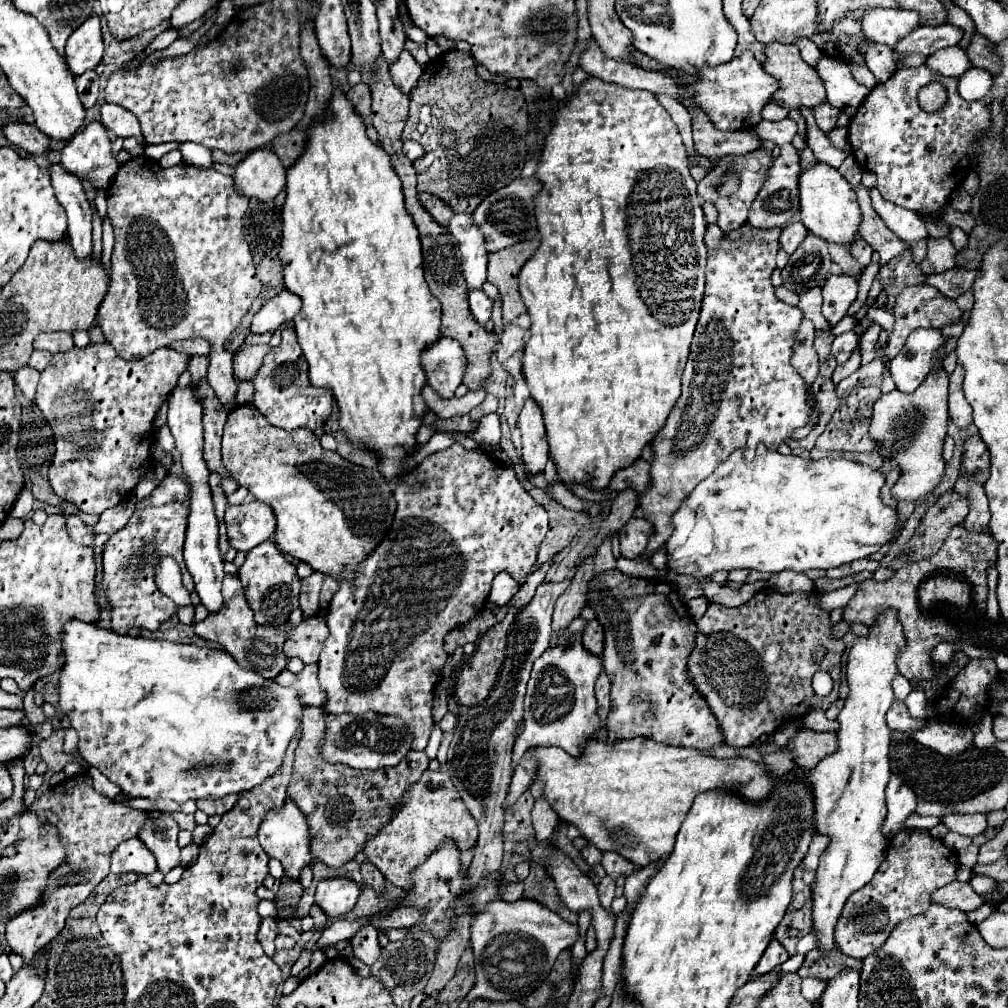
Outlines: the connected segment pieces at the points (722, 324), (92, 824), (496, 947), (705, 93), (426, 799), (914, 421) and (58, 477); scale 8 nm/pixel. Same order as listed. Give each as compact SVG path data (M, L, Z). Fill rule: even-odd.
M744 223L740 229L724 233L718 247L708 249L706 291L690 347L690 357L682 375L682 395L676 401L664 429L652 441L652 485L638 499L640 509L656 527L648 543L646 557L650 557L672 535L672 515L680 509L684 497L688 497L688 493L692 493L700 481L712 475L716 465L724 461L734 449L746 451L760 443L764 443L768 449L778 449L778 445L794 429L804 427L814 413L808 385L790 363L796 333L804 315L798 307L780 301L770 281L772 271L776 269L776 255L780 251L780 231L780 227L756 229Z
M88 773L68 777L60 785L50 787L34 803L34 811L60 829L60 839L68 849L68 863L52 873L52 881L48 881L48 899L44 899L44 905L30 909L30 913L20 913L20 917L12 917L12 921L6 923L6 941L12 953L18 953L24 963L28 963L38 949L60 933L70 909L86 901L94 887L110 873L108 861L112 847L136 837L136 829L140 829L140 821L144 821L144 811L128 805L116 805L112 799L96 793Z
M490 901L484 911L476 913L470 927L470 943L476 959L476 985L466 1001L520 1001L532 995L548 981L560 951L568 949L576 939L578 927L566 923L538 901Z
M750 51L734 55L728 63L710 69L698 69L698 77L694 83L688 83L678 75L670 75L670 77L674 79L676 85L684 89L680 95L680 103L686 109L700 107L714 123L714 127L720 131L754 129L762 121L764 105L772 101L772 95L780 87L780 83L764 71L764 67L752 57Z
M428 769L424 777L416 785L412 785L408 797L404 797L404 809L400 809L400 813L392 817L392 823L388 823L384 831L368 841L364 853L392 885L408 891L412 889L410 873L420 867L444 839L452 839L460 851L472 849L478 843L478 823L460 799L460 793L452 785L448 773L434 773Z
M938 369L926 377L926 381L914 393L892 391L882 395L874 405L870 437L878 445L890 447L890 459L900 465L900 479L892 489L892 497L902 501L914 501L916 505L930 493L944 475L942 441L946 437L948 421L948 375Z
M108 343L88 345L86 349L74 347L68 353L54 355L52 365L42 371L36 405L54 431L56 453L48 469L48 481L60 499L74 503L82 513L100 515L106 509L116 507L130 491L136 489L152 467L152 449L156 441L154 417L168 393L176 387L178 377L186 371L190 359L192 355L188 353L162 347L140 361L126 361L118 357Z

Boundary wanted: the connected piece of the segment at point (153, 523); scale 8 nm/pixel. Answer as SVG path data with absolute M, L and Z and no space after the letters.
M168 475L164 479L164 485L168 489L174 489L174 501L164 503L160 507L138 507L134 515L130 517L128 525L120 529L110 539L110 547L104 551L104 589L112 603L112 629L120 635L126 635L132 627L144 627L150 631L156 631L162 621L172 617L176 613L176 605L172 599L164 597L156 583L154 583L154 569L160 561L160 557L174 557L176 563L182 569L182 579L186 589L194 589L194 581L184 565L182 559L182 547L186 537L186 525L188 525L188 499L190 489L188 483L180 477Z

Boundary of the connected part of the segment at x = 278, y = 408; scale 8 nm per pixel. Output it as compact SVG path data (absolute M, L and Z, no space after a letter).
M290 327L282 329L282 343L264 357L264 365L256 375L254 389L254 407L268 419L268 423L284 431L294 431L298 427L314 431L316 427L324 425L334 403L334 395L330 389L318 389L310 385L308 365L302 359L302 349L296 341L294 329Z

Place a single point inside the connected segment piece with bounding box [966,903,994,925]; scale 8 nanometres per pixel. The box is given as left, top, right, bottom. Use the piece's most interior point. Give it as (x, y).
(983, 911)

